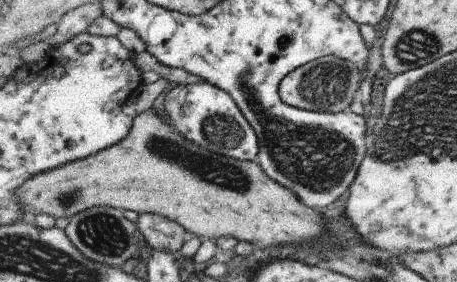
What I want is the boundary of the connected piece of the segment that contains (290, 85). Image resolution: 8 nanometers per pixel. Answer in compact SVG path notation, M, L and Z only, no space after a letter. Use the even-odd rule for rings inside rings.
M332 55L309 62L295 70L282 81L280 90L289 105L311 111L339 113L351 110L363 79L363 66Z

